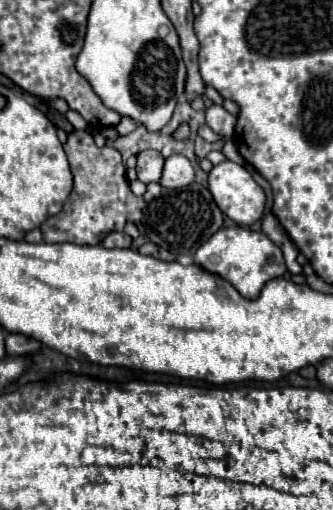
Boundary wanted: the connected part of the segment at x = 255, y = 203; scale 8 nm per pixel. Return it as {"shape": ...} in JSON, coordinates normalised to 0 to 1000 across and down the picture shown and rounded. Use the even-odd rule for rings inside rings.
{"shape":[[[700,316],[646,324],[628,339],[628,375],[658,410],[712,441],[760,441],[790,425],[796,378],[754,339]]]}

